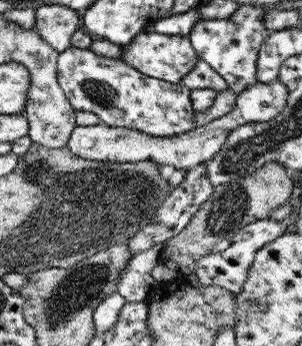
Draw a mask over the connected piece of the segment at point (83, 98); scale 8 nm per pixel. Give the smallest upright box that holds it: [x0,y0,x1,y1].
[56,46,196,137]

